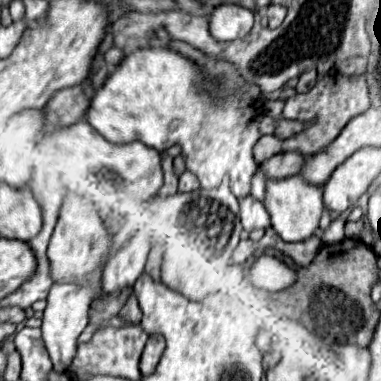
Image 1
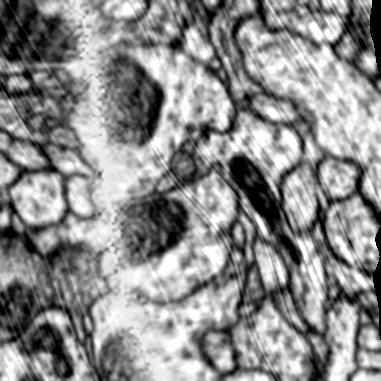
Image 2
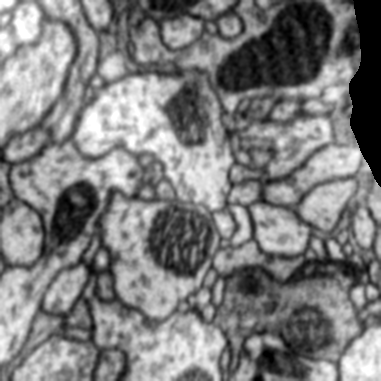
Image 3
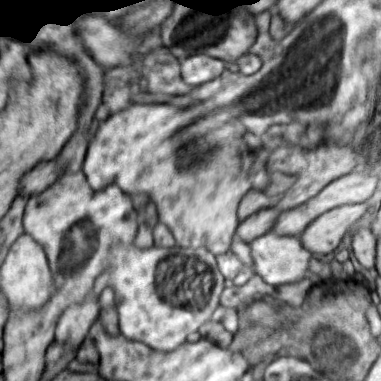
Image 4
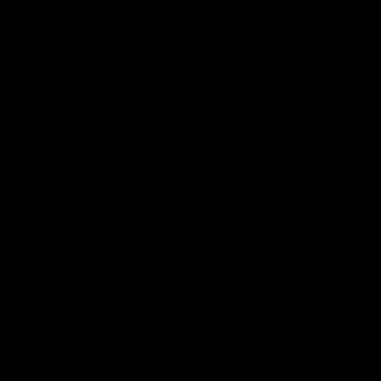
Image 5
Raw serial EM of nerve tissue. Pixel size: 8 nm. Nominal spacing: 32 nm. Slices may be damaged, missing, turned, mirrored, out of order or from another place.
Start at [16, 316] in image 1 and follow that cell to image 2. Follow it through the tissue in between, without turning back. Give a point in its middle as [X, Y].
[370, 302]

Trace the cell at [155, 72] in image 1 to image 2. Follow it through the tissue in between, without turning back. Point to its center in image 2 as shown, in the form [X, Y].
[144, 110]

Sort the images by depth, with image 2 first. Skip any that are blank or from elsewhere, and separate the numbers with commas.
2, 3, 4, 1

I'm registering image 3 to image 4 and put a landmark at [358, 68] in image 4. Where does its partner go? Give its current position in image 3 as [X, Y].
[344, 59]

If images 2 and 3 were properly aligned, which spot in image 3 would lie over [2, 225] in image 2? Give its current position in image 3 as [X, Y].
[326, 259]

